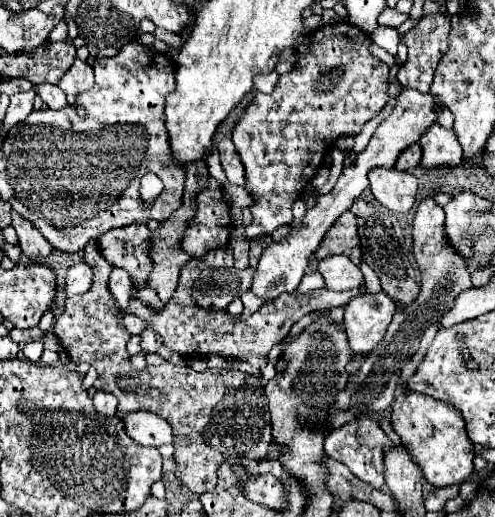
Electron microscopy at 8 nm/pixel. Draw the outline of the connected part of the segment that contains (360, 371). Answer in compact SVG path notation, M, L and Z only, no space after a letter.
M433 198L423 200L417 208L413 222L413 256L421 270L421 292L411 304L403 306L393 316L393 322L389 324L385 338L375 346L375 350L371 350L371 354L353 354L353 360L347 364L349 382L345 390L337 394L337 400L331 406L331 416L325 424L327 432L365 414L387 410L393 402L393 392L401 376L401 370L417 352L425 328L439 322L439 318L453 308L455 298L463 290L473 286L469 278L467 260L451 248L445 232L445 212L441 206L435 204Z

